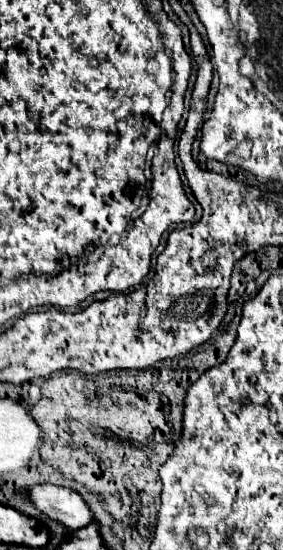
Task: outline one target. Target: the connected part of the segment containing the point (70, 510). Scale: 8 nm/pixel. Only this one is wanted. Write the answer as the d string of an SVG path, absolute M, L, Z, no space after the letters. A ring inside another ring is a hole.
M41 484L31 488L29 496L43 514L63 522L71 530L79 530L79 526L89 526L91 522L95 522L89 504L73 488Z

